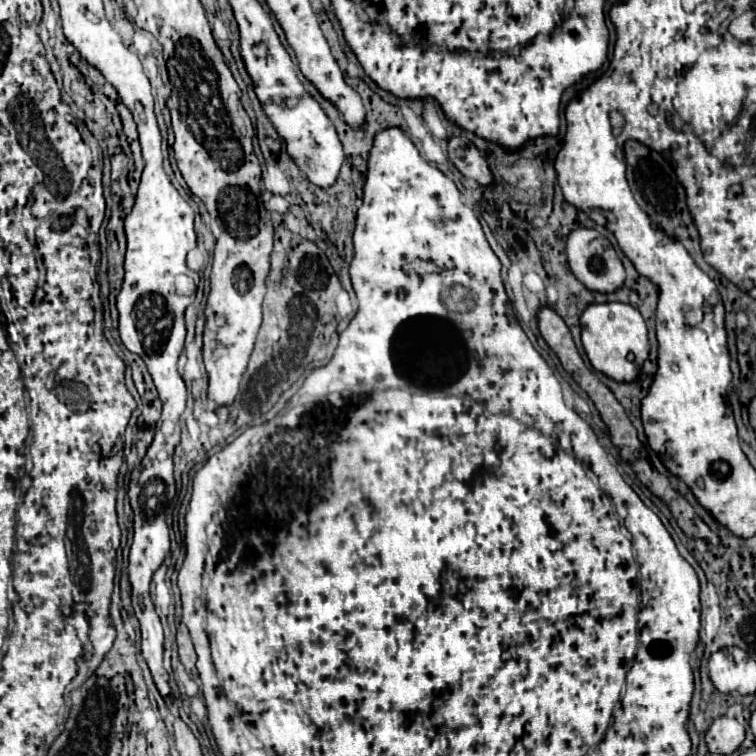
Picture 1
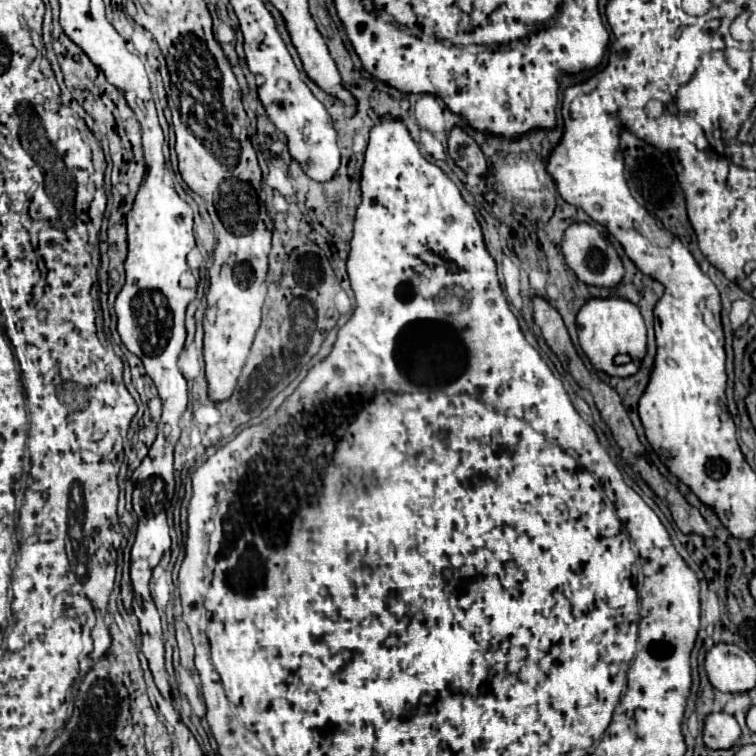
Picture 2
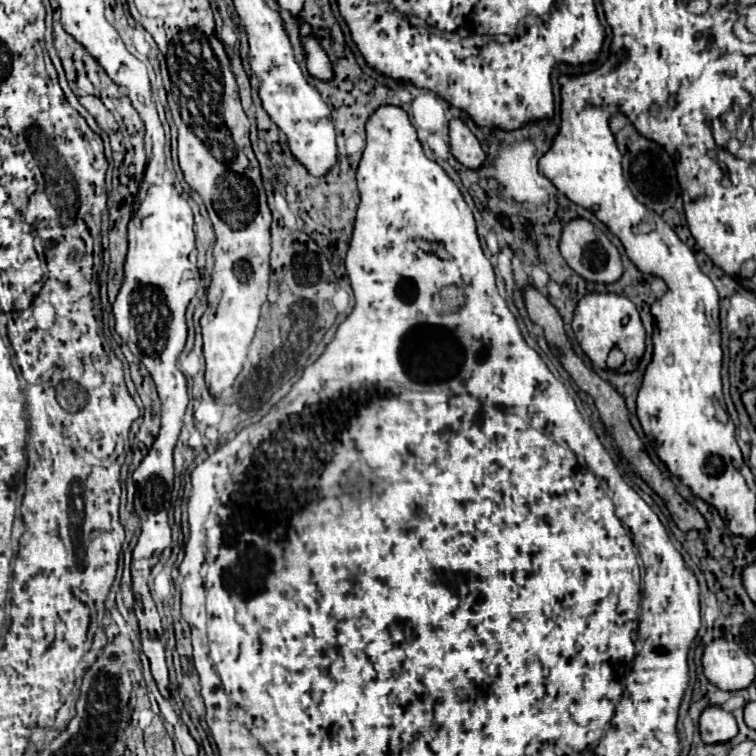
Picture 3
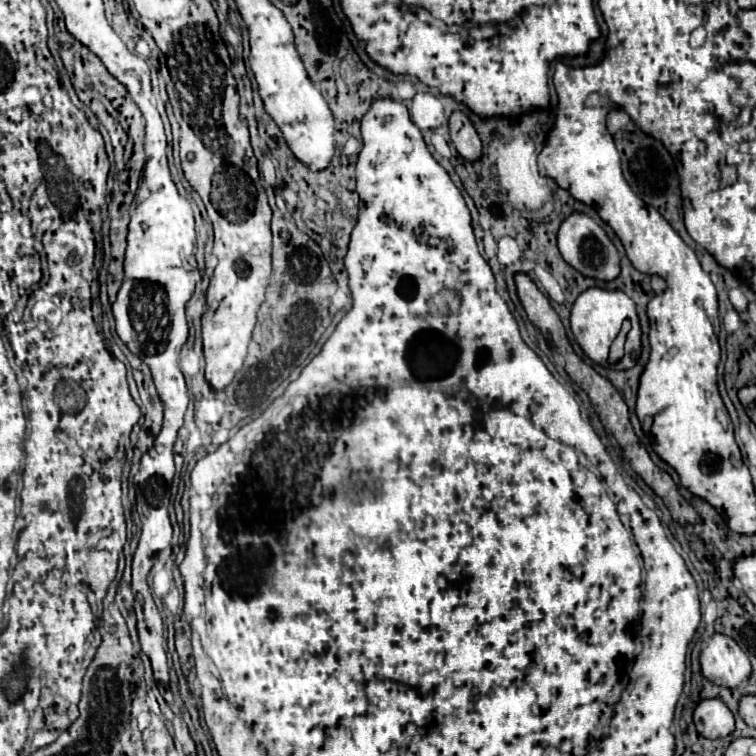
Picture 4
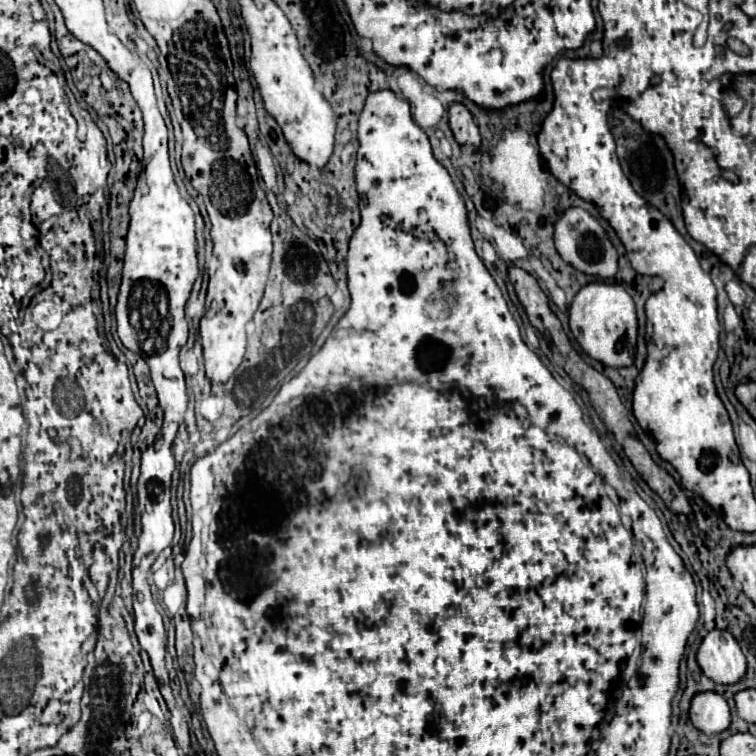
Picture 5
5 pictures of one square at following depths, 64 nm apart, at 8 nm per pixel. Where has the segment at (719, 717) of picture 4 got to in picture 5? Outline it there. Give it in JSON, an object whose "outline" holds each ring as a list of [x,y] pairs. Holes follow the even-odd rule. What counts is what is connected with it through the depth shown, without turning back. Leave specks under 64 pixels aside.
{"outline":[[[702,692],[692,698],[690,720],[700,732],[714,736],[724,732],[730,726],[732,716],[730,716],[730,708],[726,700],[720,694]]]}

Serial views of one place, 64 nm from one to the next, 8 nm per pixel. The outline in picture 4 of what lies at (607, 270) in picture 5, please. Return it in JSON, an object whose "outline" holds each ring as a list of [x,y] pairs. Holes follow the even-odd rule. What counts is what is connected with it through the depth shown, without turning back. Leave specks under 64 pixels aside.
{"outline":[[[574,212],[562,222],[562,226],[558,230],[558,248],[560,248],[562,258],[572,268],[576,268],[582,276],[610,282],[610,280],[618,278],[618,274],[620,274],[620,256],[618,256],[616,246],[610,242],[606,232],[586,214]]]}

